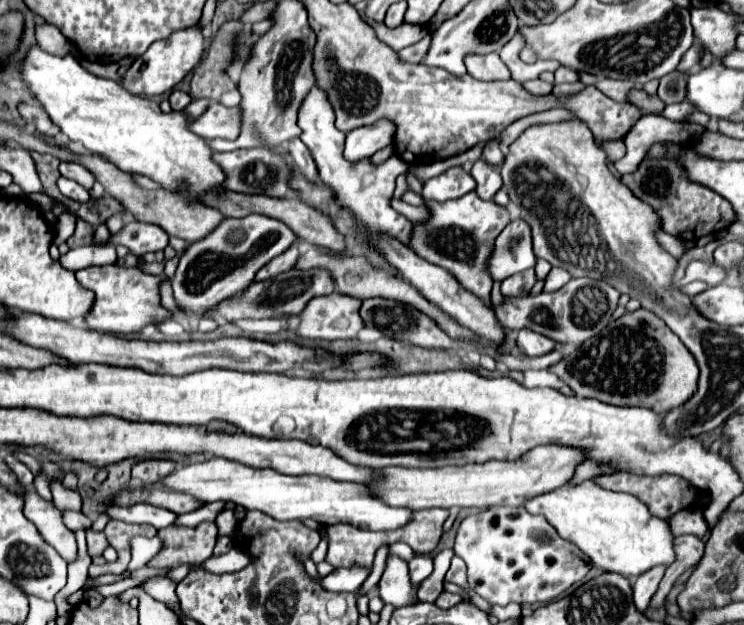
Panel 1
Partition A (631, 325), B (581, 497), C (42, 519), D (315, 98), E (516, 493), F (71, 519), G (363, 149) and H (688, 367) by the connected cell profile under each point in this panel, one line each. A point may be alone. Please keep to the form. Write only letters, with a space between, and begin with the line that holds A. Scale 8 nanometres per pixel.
A H
B
C
D
E
F
G

